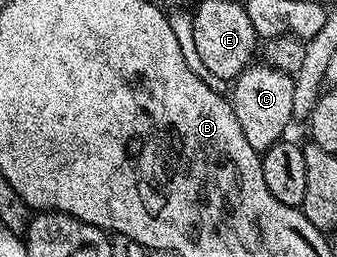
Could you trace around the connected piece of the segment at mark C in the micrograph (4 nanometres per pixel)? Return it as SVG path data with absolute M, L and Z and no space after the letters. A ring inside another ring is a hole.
M264 62L251 63L250 67L238 75L233 81L234 93L229 93L230 105L234 108L236 122L240 122L240 130L244 130L244 139L248 146L259 154L266 152L278 140L287 135L286 127L292 124L292 90L294 77L268 66Z

